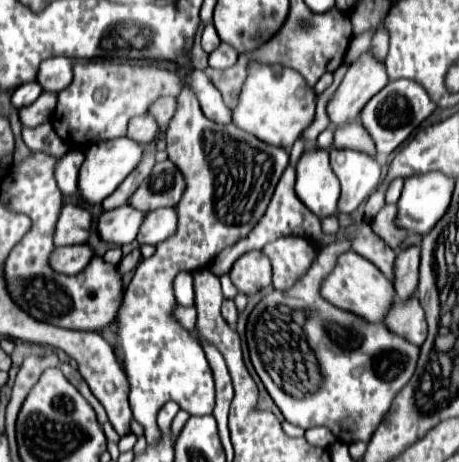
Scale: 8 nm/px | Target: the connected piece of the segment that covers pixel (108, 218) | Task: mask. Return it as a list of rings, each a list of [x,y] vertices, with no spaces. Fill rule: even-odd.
[[[130,205],[104,211],[98,219],[98,233],[104,241],[126,245],[132,243],[140,231],[140,223],[144,223],[144,213],[136,211]]]

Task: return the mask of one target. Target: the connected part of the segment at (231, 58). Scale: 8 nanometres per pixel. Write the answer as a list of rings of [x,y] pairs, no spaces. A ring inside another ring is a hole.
[[[222,43],[216,51],[212,51],[212,53],[208,55],[208,67],[218,69],[218,71],[224,71],[224,69],[232,67],[232,65],[236,63],[236,59],[238,59],[238,53],[232,51],[230,45]]]

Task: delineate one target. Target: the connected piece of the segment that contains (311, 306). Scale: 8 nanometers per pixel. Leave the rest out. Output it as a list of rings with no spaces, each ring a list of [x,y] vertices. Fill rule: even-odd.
[[[342,237],[324,247],[310,269],[292,285],[292,289],[274,289],[264,295],[264,299],[252,309],[246,323],[250,359],[256,363],[256,373],[264,381],[284,419],[302,429],[324,425],[336,435],[338,441],[348,445],[352,441],[370,441],[394,395],[412,377],[420,353],[416,345],[390,333],[384,323],[368,323],[362,317],[342,311],[320,297],[318,291],[322,279],[328,275],[328,271],[332,271],[338,255],[350,249],[350,237]],[[308,361],[320,363],[322,381],[320,391],[314,393],[308,393]]]

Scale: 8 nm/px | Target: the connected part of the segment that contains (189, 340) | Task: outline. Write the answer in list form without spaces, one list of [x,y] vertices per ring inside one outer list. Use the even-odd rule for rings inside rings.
[[[186,89],[178,97],[178,109],[172,117],[168,131],[166,131],[166,143],[168,143],[168,157],[176,163],[176,167],[182,171],[186,179],[186,191],[176,205],[178,211],[178,231],[174,237],[162,241],[156,245],[156,253],[150,259],[142,259],[134,271],[134,279],[130,281],[122,307],[116,317],[116,345],[114,349],[122,355],[122,365],[130,383],[130,409],[134,419],[144,427],[144,435],[148,445],[156,443],[160,439],[161,431],[157,425],[157,413],[164,403],[176,401],[180,409],[196,415],[210,415],[214,411],[216,403],[216,389],[214,389],[214,377],[210,371],[210,365],[206,361],[206,355],[202,351],[202,345],[198,339],[186,331],[174,317],[176,299],[174,299],[174,277],[180,271],[198,271],[202,267],[208,267],[214,257],[228,245],[234,245],[238,239],[246,237],[252,227],[260,221],[264,215],[272,193],[276,189],[276,183],[282,175],[282,171],[288,167],[288,151],[282,147],[268,145],[260,141],[258,137],[238,129],[234,123],[230,125],[218,125],[204,117],[200,111],[200,105],[196,97]]]

